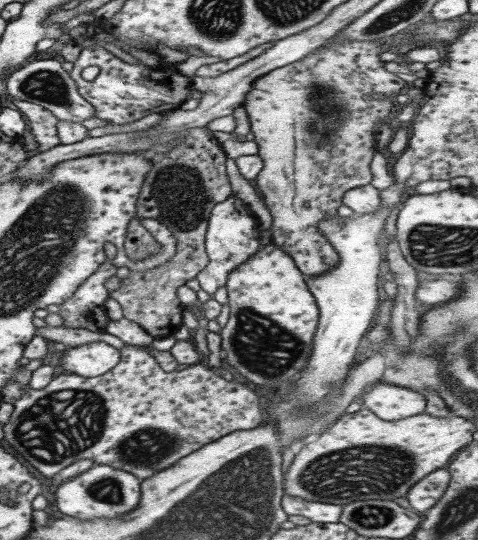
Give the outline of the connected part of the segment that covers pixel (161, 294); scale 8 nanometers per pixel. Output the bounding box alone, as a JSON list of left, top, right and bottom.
[109,128,232,338]

